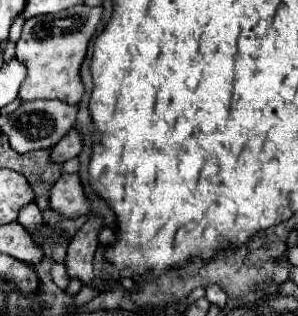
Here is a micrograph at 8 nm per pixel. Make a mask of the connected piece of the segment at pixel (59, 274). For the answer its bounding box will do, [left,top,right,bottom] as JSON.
[51,262,70,290]

